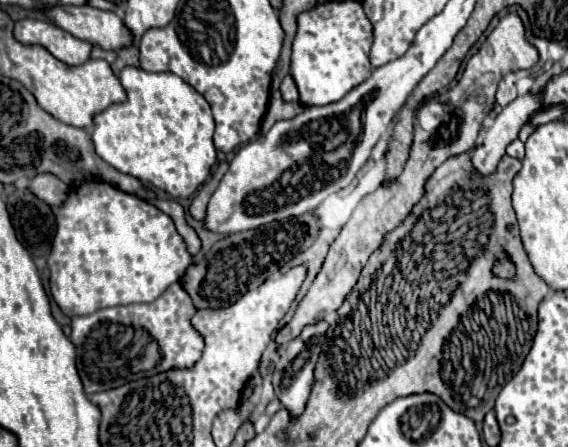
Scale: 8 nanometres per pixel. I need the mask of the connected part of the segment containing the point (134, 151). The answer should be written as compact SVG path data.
M124 67L118 79L126 91L126 101L94 115L90 137L98 157L120 173L150 183L172 197L182 199L194 195L210 177L210 169L216 163L210 105L174 73L150 73L140 67Z

